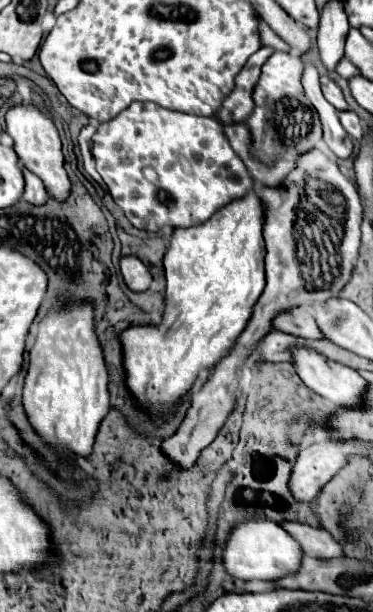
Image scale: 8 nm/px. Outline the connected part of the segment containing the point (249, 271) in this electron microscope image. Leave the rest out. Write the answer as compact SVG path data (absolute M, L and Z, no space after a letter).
M250 190L246 196L228 202L214 216L202 224L190 228L174 228L170 238L168 252L164 256L164 272L166 272L166 312L158 326L130 326L122 336L124 344L124 368L126 368L126 384L132 396L140 402L142 408L152 412L172 412L172 408L182 400L182 396L190 390L198 372L202 368L212 370L214 364L228 354L232 348L236 334L244 330L248 316L252 314L252 306L260 298L266 276L264 276L264 204L258 192Z

